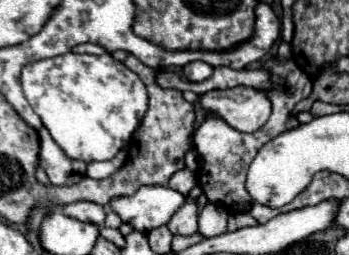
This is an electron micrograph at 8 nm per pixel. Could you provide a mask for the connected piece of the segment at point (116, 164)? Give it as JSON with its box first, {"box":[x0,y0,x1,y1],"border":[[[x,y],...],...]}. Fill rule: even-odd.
{"box":[87,151,127,179],"border":[[[119,151],[119,155],[111,161],[101,161],[101,163],[89,163],[87,165],[87,175],[93,177],[93,179],[105,179],[109,175],[113,175],[123,163],[125,163],[125,157],[127,157],[127,151]]]}

